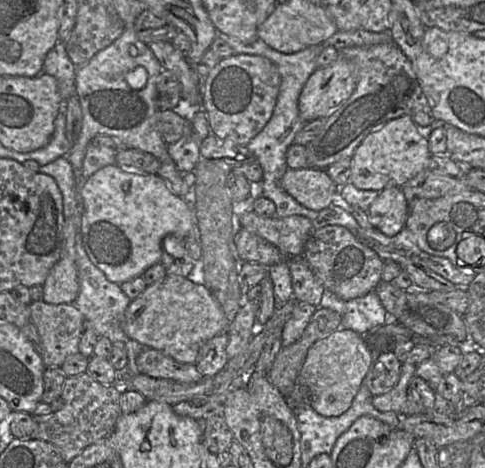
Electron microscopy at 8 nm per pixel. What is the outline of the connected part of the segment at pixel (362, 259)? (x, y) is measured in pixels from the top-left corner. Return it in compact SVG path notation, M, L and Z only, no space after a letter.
M327 225L313 230L306 241L303 258L324 288L343 300L364 296L382 281L385 261L343 226Z

